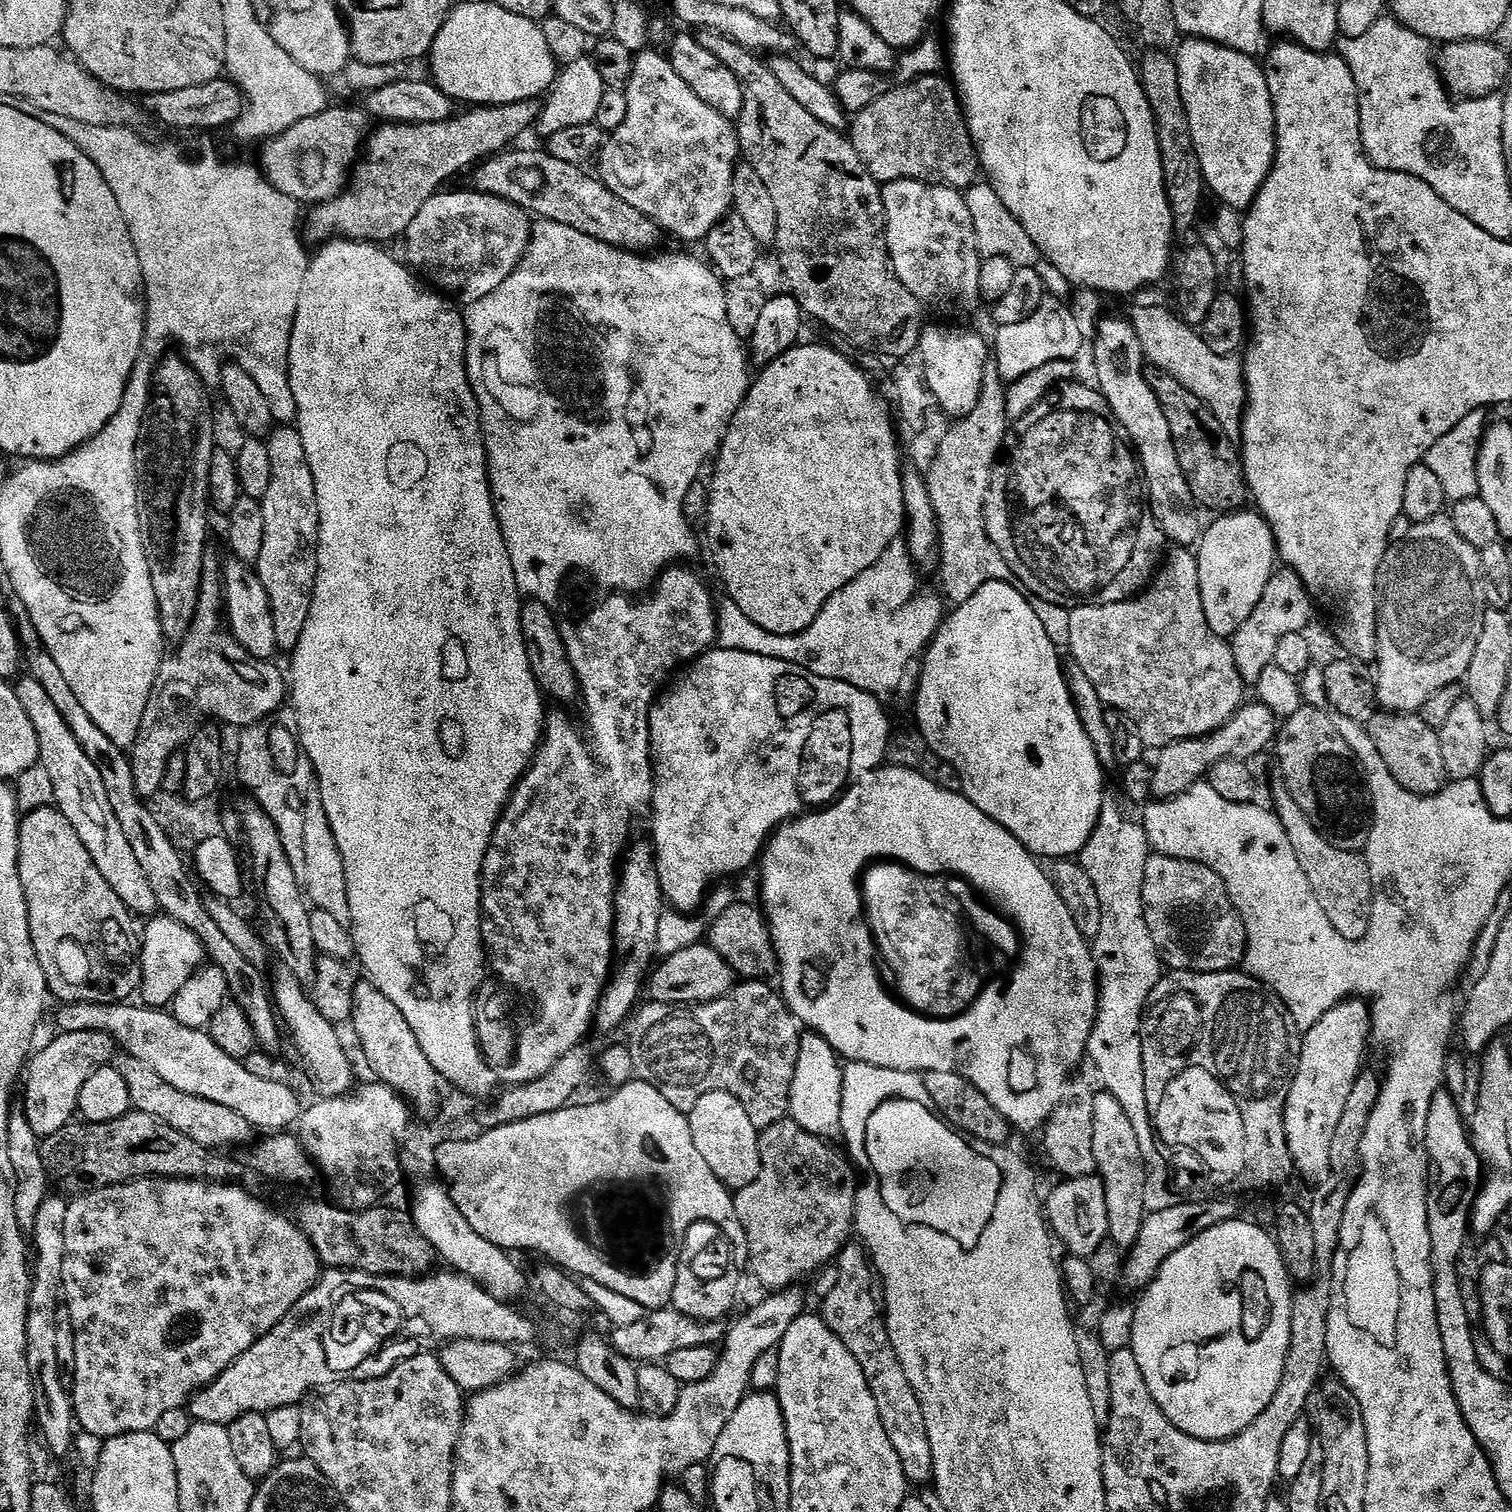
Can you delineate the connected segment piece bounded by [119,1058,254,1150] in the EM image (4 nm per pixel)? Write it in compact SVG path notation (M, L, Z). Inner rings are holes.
M131 1058L125 1061L125 1064L119 1065L119 1070L122 1078L126 1078L135 1111L154 1114L154 1118L166 1122L166 1126L174 1126L174 1130L186 1134L186 1138L194 1138L194 1142L207 1148L232 1150L228 1148L236 1148L243 1140L254 1135L252 1124L246 1122L242 1114L229 1110L226 1106L218 1106L218 1102L206 1102L206 1098L194 1098L190 1094L182 1094L182 1090L174 1090L174 1086L158 1078L158 1074L154 1074L146 1062Z

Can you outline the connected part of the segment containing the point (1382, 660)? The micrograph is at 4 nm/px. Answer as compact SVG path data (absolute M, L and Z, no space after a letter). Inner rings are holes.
M1439 514L1428 521L1413 523L1412 528L1402 538L1402 542L1391 542L1382 558L1382 566L1378 566L1376 575L1376 659L1374 661L1374 679L1376 681L1376 703L1383 711L1397 714L1416 714L1420 707L1432 695L1451 684L1460 684L1466 670L1470 666L1470 658L1474 658L1474 650L1478 646L1478 638L1482 634L1482 618L1486 611L1483 596L1480 595L1480 549L1458 534L1454 522L1447 515Z

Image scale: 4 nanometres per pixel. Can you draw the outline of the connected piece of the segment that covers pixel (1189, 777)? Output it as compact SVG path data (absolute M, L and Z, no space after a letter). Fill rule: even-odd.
M1245 702L1240 705L1230 722L1226 722L1218 730L1198 738L1186 738L1178 742L1170 742L1155 753L1156 762L1153 770L1152 796L1157 800L1169 800L1190 786L1201 783L1210 769L1223 760L1255 761L1259 752L1269 751L1278 731L1278 717L1265 704Z

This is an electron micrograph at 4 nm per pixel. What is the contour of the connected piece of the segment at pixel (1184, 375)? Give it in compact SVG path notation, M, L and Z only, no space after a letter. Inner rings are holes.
M1158 305L1136 306L1130 313L1128 319L1138 334L1139 341L1142 342L1144 359L1149 365L1160 367L1168 371L1170 375L1182 382L1187 390L1196 394L1198 398L1211 410L1214 418L1225 428L1228 436L1236 438L1244 431L1244 408L1248 404L1248 391L1244 385L1244 362L1239 355L1223 356L1214 354L1214 350L1202 346L1202 337L1199 331L1190 330L1171 307L1159 308Z

